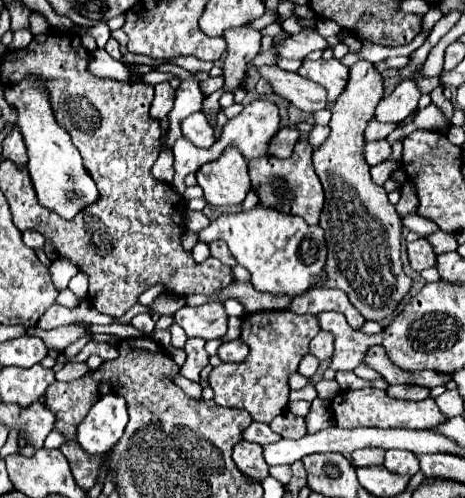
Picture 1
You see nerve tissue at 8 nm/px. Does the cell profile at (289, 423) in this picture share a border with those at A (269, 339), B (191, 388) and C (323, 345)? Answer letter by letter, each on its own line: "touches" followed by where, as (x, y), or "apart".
A: touches (276, 415)
B: apart
C: apart

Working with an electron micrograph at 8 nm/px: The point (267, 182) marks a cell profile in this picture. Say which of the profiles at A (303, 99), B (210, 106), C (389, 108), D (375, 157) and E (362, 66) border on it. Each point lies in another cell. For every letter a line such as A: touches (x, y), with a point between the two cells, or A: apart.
A: apart
B: apart
C: apart
D: apart
E: touches (321, 185)

